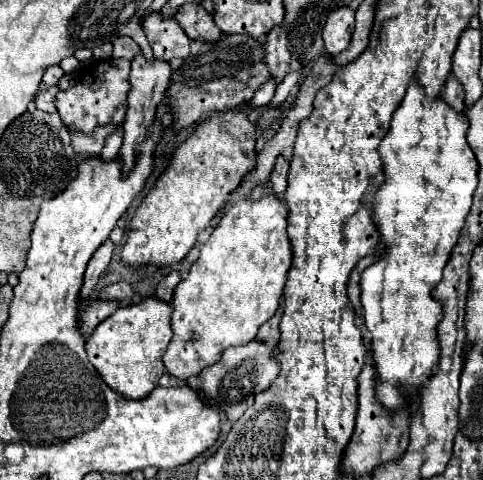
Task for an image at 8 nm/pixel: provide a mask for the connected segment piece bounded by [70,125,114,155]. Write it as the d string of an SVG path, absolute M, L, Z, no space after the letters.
M112 125L98 127L96 133L92 133L92 135L70 131L72 133L72 147L74 147L74 151L78 155L100 155L100 151L104 147L104 129L106 129L106 135L108 135L108 133L112 133L108 129L114 129L114 127Z

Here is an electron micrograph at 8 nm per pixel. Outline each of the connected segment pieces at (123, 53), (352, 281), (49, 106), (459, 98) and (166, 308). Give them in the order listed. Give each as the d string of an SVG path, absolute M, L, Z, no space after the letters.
M116 37L114 43L114 57L124 57L128 61L132 61L136 55L142 53L140 45L136 45L136 41L132 37Z
M352 269L350 279L348 279L348 299L354 305L356 313L360 311L360 289L358 289L358 281L360 281L360 273L356 269Z
M58 87L40 89L38 95L36 95L36 107L38 107L40 111L48 111L48 113L56 111L56 107L54 107L54 97L56 97L56 93L58 93Z
M450 77L450 79L446 81L442 99L444 99L454 111L458 111L458 113L460 113L460 109L464 109L464 91L462 91L462 85L460 85L454 77Z
M148 297L140 303L118 307L86 339L88 361L96 367L112 391L126 399L144 399L154 387L158 387L158 379L164 373L162 355L172 337L170 313L172 307L168 303L162 303L156 297Z

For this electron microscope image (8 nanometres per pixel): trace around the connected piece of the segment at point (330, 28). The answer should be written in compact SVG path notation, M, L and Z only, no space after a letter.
M340 7L332 11L322 29L326 51L330 55L338 55L340 51L344 51L350 45L352 29L354 29L354 9L352 7Z

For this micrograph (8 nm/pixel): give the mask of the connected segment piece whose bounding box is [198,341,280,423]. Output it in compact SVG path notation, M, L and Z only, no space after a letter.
M250 341L242 347L230 347L222 353L222 359L210 367L206 367L198 377L202 379L202 391L208 401L226 401L226 419L234 423L242 413L254 403L254 395L260 389L268 389L272 379L278 375L276 361L270 359L272 349L264 343Z

